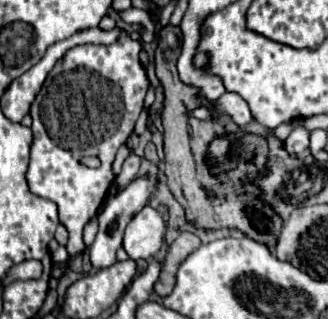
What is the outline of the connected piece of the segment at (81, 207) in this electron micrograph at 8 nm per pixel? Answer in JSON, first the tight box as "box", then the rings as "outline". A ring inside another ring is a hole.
{"box":[26,32,150,278],"outline":[[[122,32],[120,40],[102,46],[102,44],[82,44],[70,48],[62,60],[56,62],[56,66],[50,70],[42,90],[38,92],[36,100],[32,102],[30,116],[32,116],[32,132],[34,132],[34,142],[32,142],[32,152],[30,152],[30,166],[26,172],[26,182],[32,194],[52,200],[58,206],[60,212],[60,222],[68,228],[70,238],[66,244],[68,250],[68,262],[66,264],[54,264],[52,276],[62,278],[66,268],[70,266],[70,260],[80,256],[84,252],[84,242],[82,242],[82,230],[90,218],[96,216],[100,204],[104,202],[108,188],[114,182],[112,174],[112,162],[118,152],[118,148],[128,140],[128,136],[134,130],[134,124],[142,112],[144,106],[144,96],[150,88],[150,80],[146,74],[146,68],[140,62],[140,52],[142,44],[134,42],[128,32]],[[86,156],[98,156],[100,158],[100,168],[88,168],[80,160]]]}

